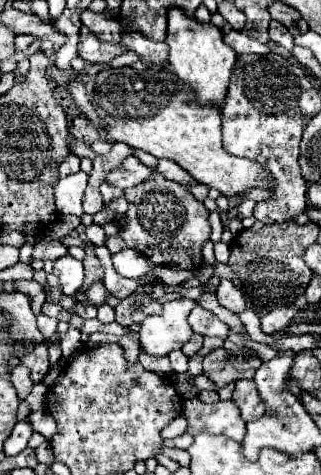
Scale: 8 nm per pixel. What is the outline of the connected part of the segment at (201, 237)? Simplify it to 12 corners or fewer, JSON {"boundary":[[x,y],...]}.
{"boundary":[[154,173],[124,191],[130,207],[110,253],[198,269],[206,207]]}

